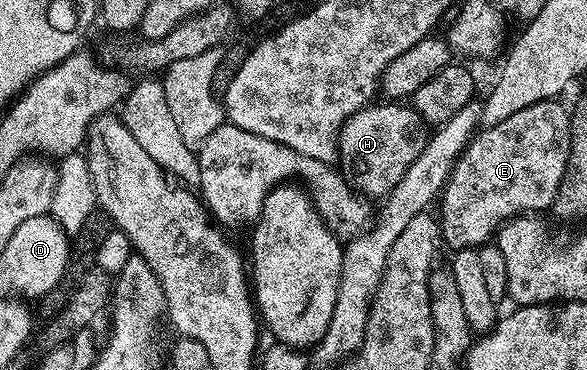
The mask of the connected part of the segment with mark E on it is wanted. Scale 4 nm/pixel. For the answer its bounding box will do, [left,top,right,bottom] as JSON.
[441,99,571,250]

